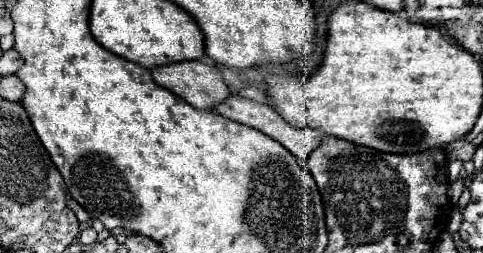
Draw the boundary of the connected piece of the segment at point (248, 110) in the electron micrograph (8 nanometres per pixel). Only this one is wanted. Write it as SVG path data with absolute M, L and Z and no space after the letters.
M240 95L228 97L228 99L226 99L224 103L220 103L214 111L220 113L220 115L224 115L224 117L228 117L228 119L232 119L232 121L236 121L236 123L244 123L244 125L248 125L248 127L254 127L254 129L262 131L264 135L268 135L268 137L272 137L274 141L278 141L280 145L284 145L284 147L286 147L290 153L294 153L300 161L306 161L306 159L310 157L310 153L312 153L316 147L320 147L320 141L322 141L322 133L320 133L320 131L316 131L316 129L298 129L298 127L286 123L272 107L262 105L262 103L256 103L256 101L252 101L252 99L244 99L244 97L240 97Z

